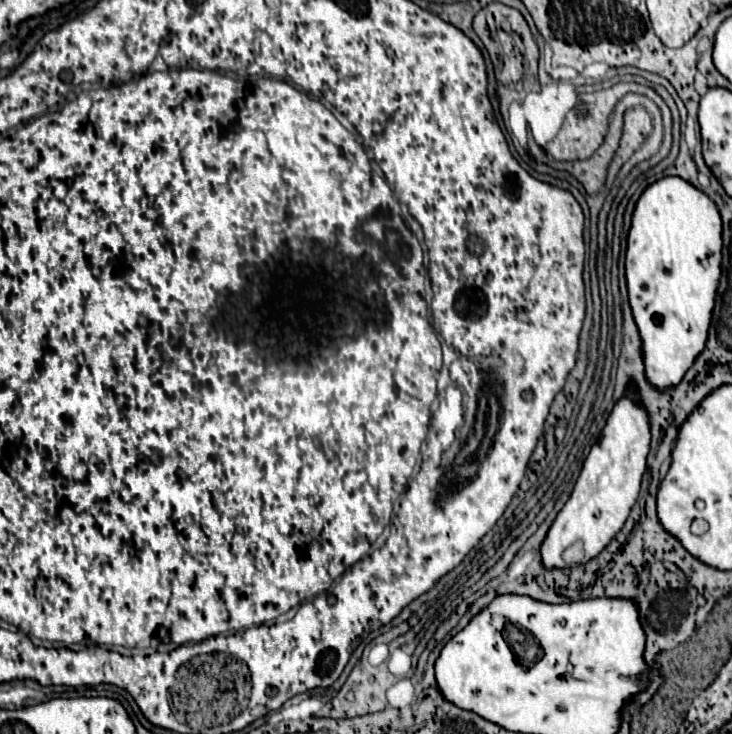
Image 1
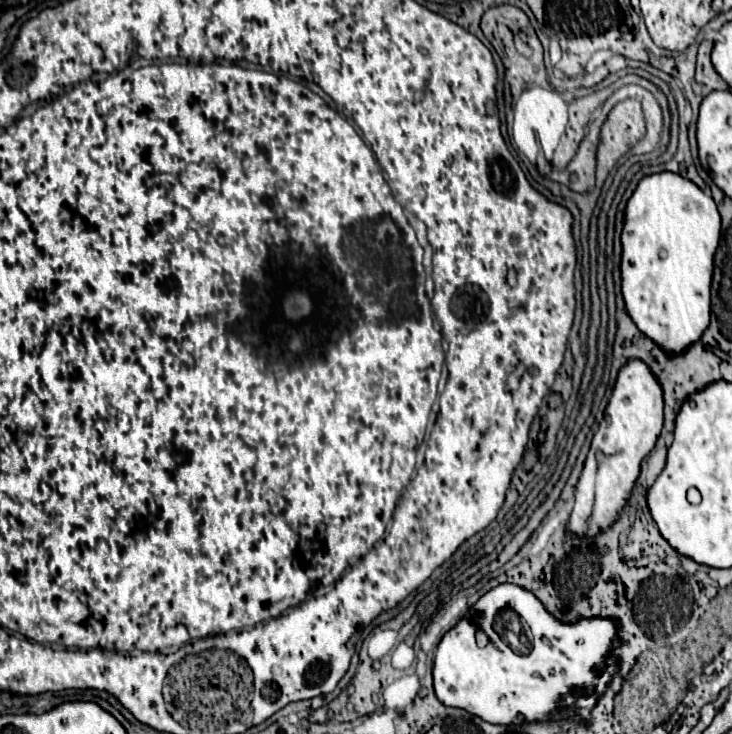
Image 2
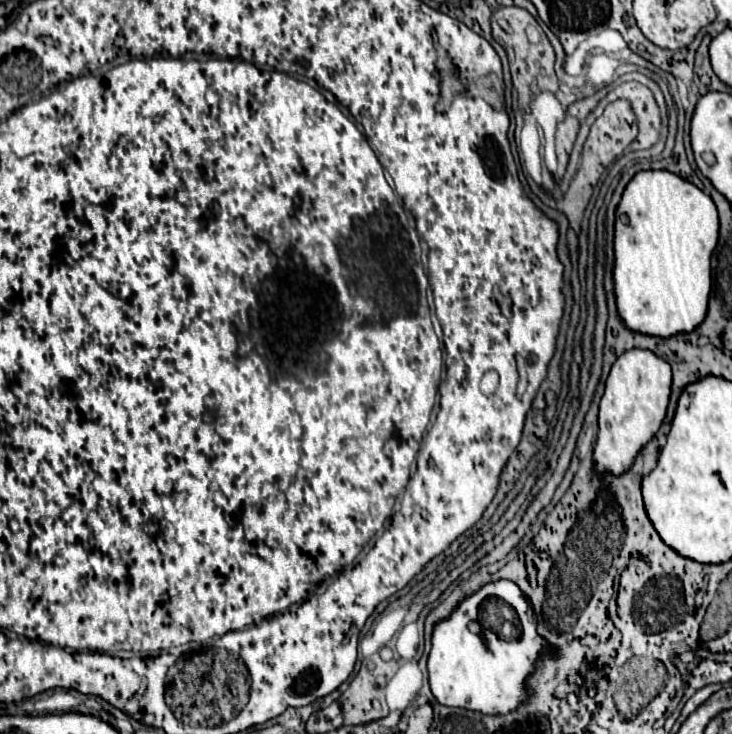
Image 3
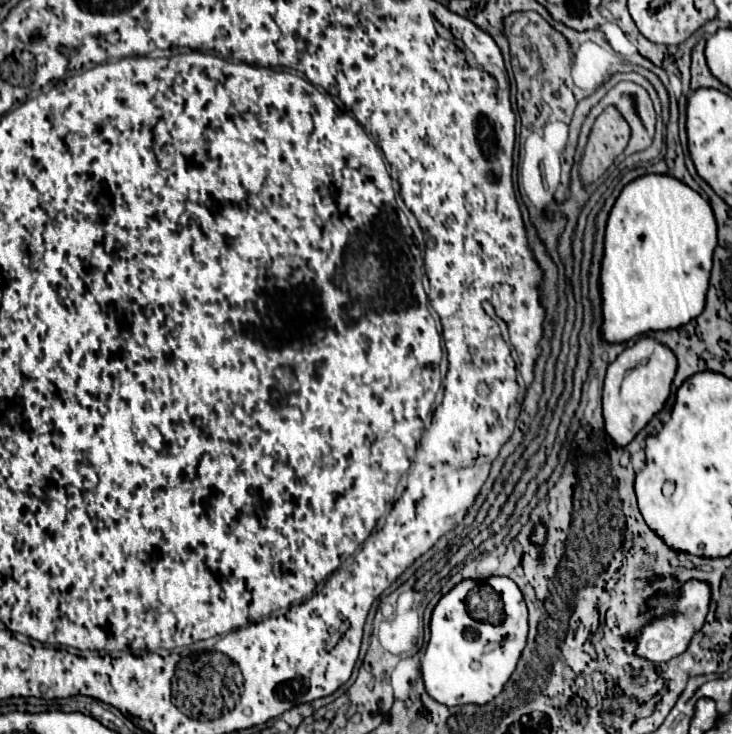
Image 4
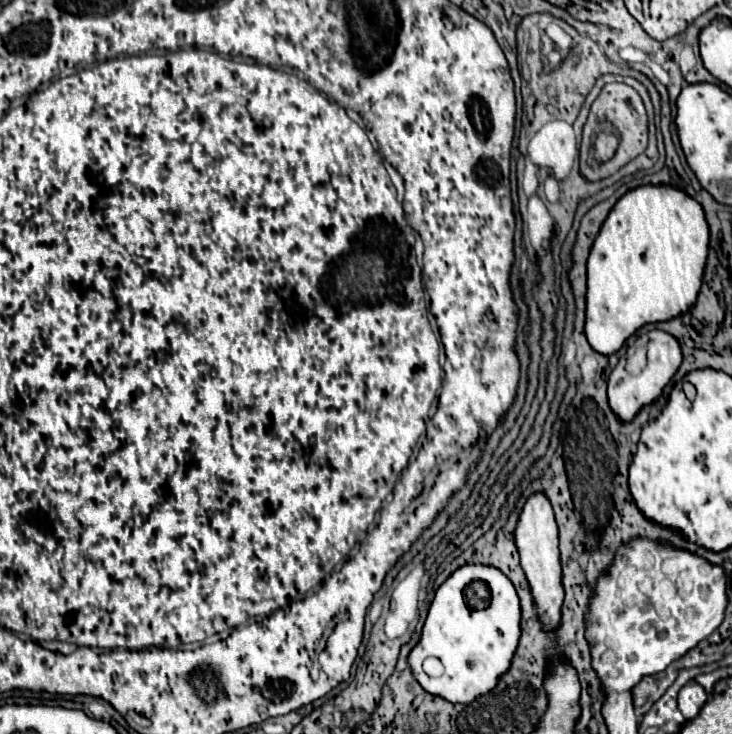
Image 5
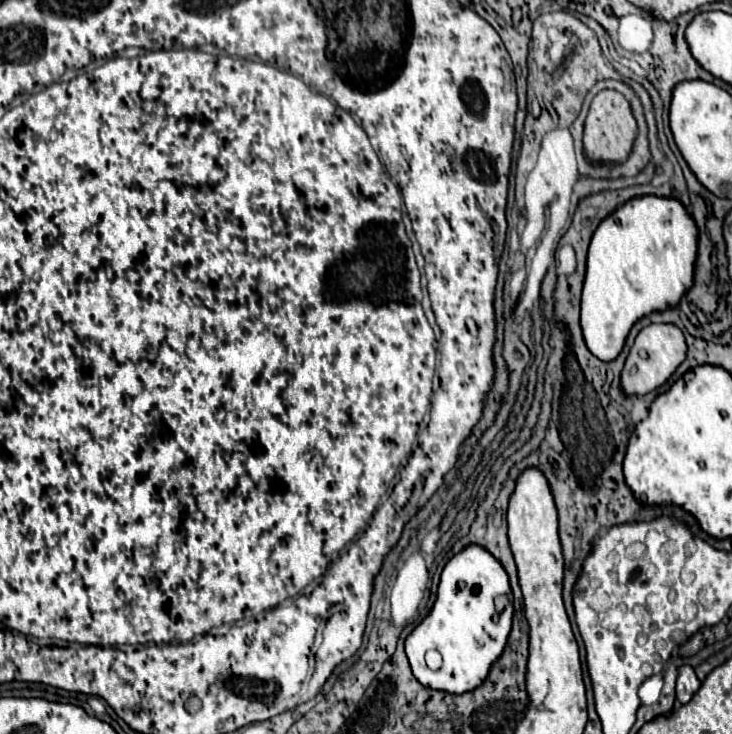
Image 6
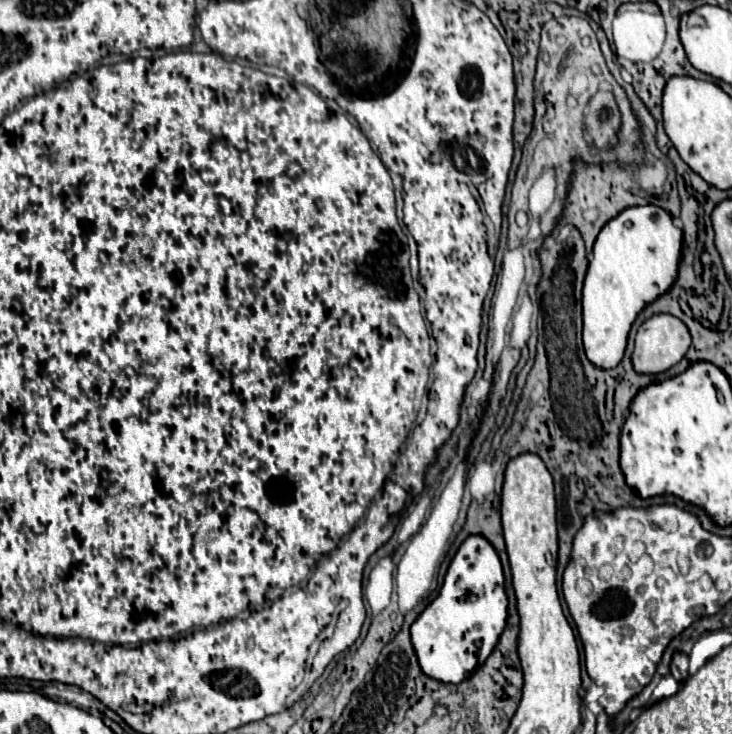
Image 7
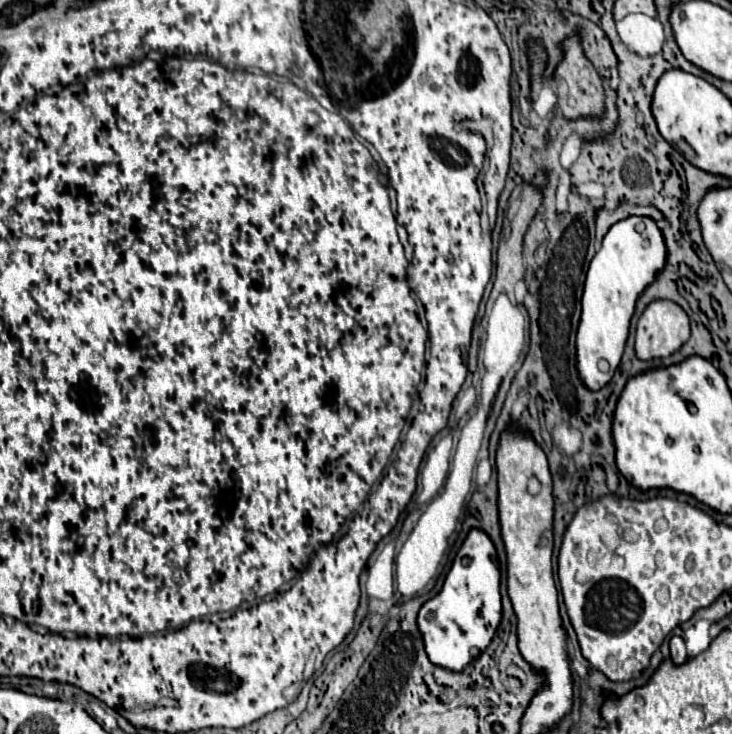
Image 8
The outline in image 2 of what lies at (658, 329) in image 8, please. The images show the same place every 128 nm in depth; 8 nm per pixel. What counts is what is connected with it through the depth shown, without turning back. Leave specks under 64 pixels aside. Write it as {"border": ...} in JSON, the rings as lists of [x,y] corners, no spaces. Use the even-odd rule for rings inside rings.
{"border":[[[642,360],[628,362],[618,374],[616,386],[604,412],[604,420],[594,434],[584,470],[576,484],[574,508],[566,526],[570,536],[598,536],[620,518],[640,476],[640,464],[654,448],[662,430],[662,408],[662,388],[652,376],[650,368]]]}

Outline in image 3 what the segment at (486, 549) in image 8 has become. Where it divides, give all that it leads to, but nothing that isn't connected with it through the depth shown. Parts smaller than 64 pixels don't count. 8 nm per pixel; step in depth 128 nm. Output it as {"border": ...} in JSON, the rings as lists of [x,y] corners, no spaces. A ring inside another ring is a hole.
{"border":[[[496,580],[482,586],[478,592],[468,596],[454,614],[434,626],[432,636],[432,650],[428,656],[428,676],[430,676],[430,690],[434,698],[444,706],[458,706],[466,710],[476,710],[482,714],[508,714],[516,710],[520,704],[530,698],[526,690],[526,678],[534,674],[536,660],[550,652],[548,642],[536,632],[534,610],[522,590],[510,580]],[[484,600],[504,600],[512,606],[518,614],[522,626],[522,640],[502,640],[494,632],[488,632],[488,648],[484,650],[482,640],[476,634],[470,634],[466,628],[468,620],[478,620],[478,612]]]}

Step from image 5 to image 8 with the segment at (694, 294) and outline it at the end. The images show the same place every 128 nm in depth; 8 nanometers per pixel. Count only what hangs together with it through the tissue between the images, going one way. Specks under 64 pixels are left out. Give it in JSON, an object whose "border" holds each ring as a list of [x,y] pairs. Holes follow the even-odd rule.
{"border":[[[624,218],[622,222],[616,222],[604,236],[602,246],[592,258],[586,274],[586,288],[582,294],[582,318],[576,334],[578,370],[588,388],[600,390],[612,380],[624,352],[634,306],[642,290],[646,290],[646,286],[654,282],[662,266],[666,266],[666,242],[662,230],[652,218]],[[600,360],[606,360],[610,364],[608,372],[602,372],[598,368]]]}

